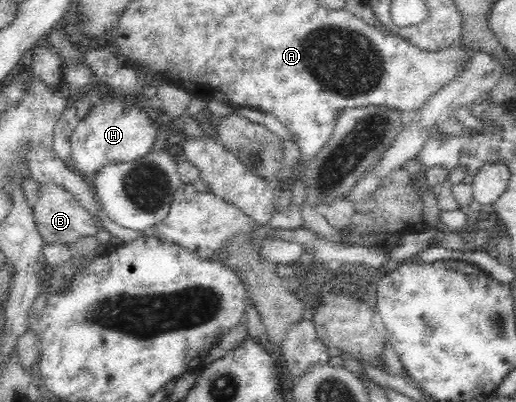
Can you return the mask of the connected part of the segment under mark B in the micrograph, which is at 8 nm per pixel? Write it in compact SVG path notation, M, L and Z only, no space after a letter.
M54 181L39 183L32 208L37 229L40 231L44 243L64 242L72 244L81 237L95 236L100 228L100 224L93 215L73 198L73 194L67 191L63 185Z

